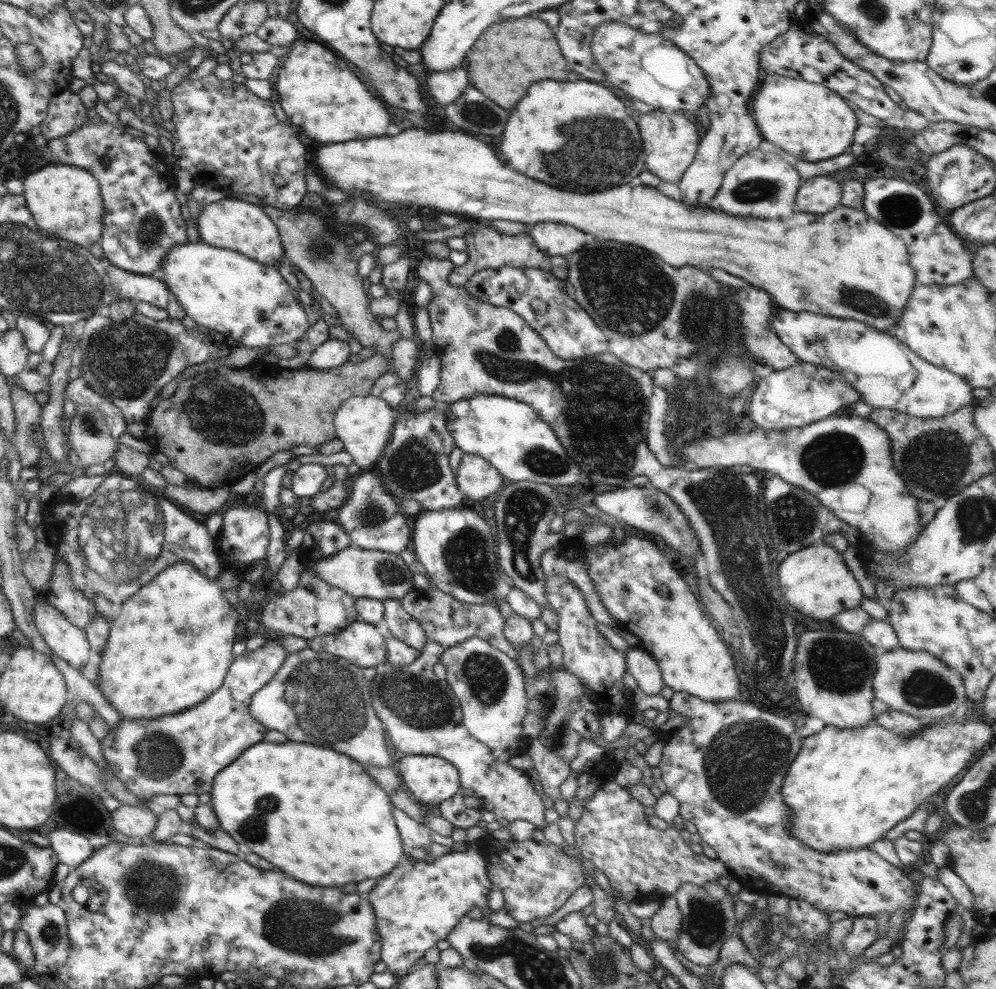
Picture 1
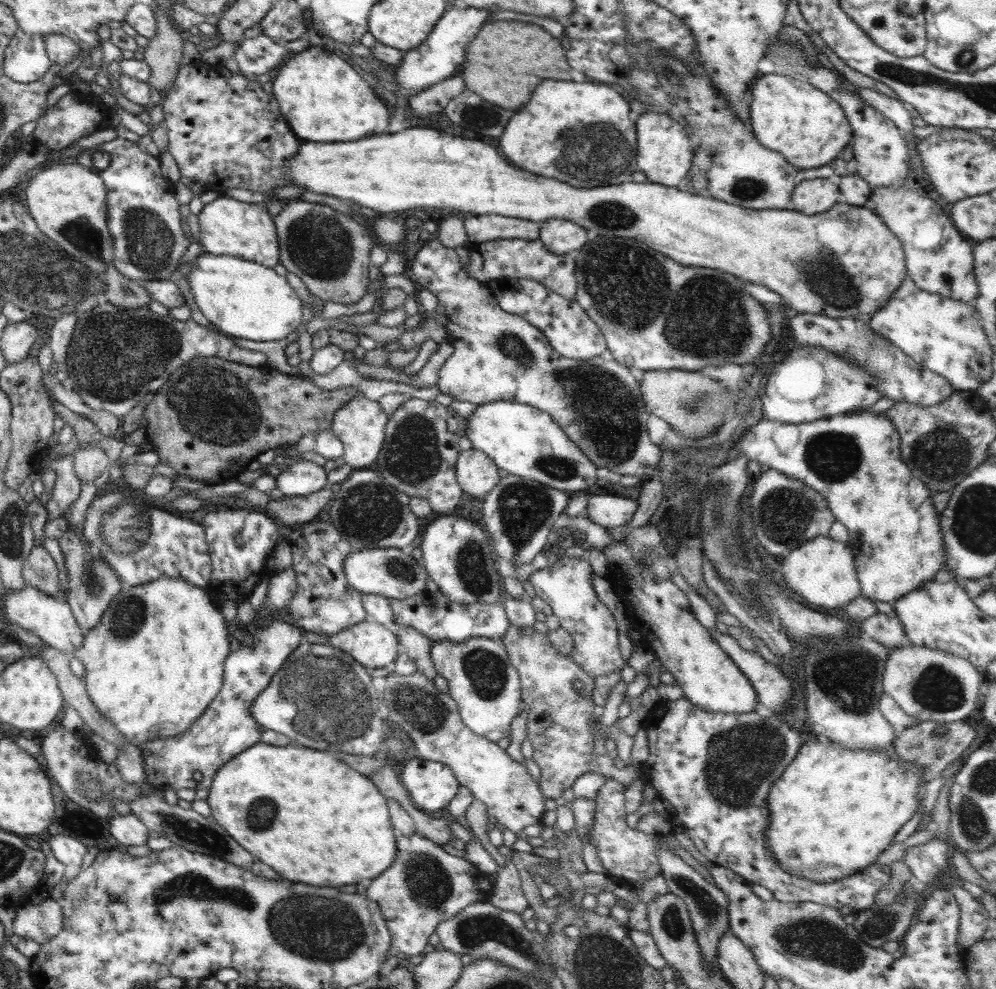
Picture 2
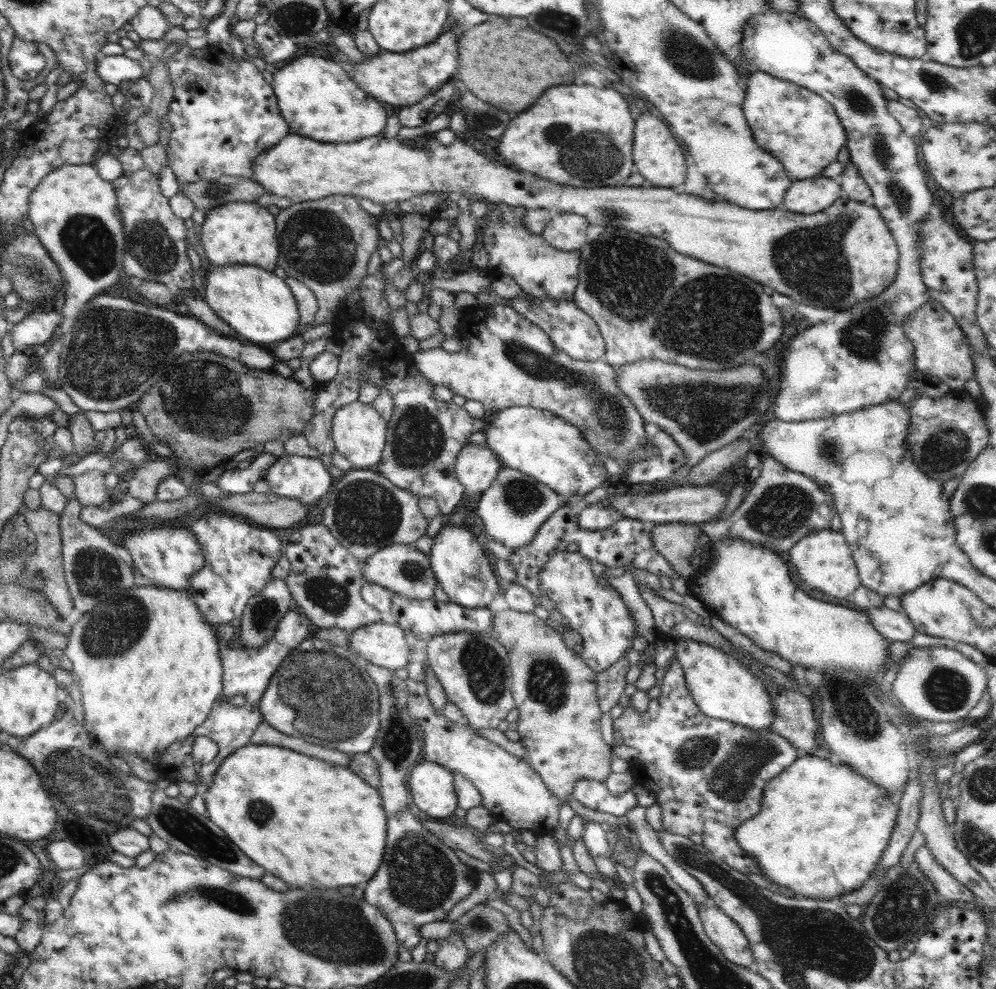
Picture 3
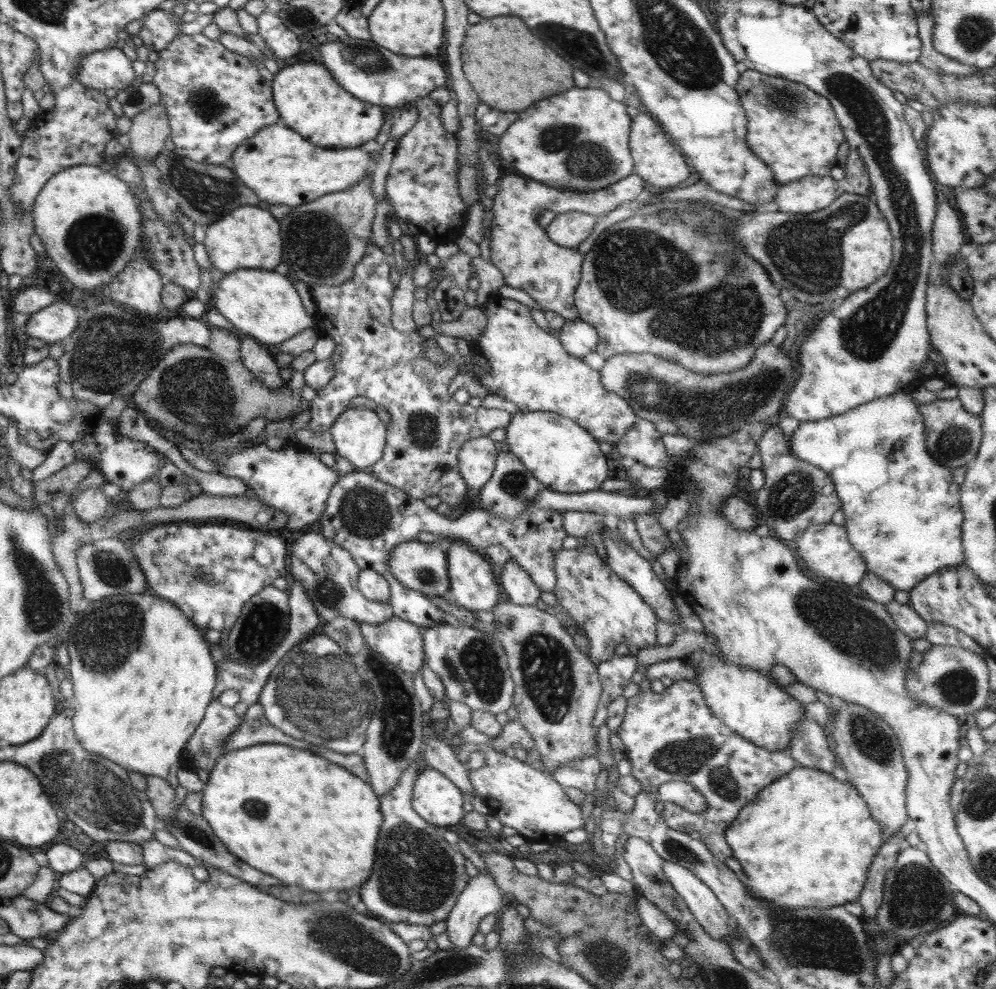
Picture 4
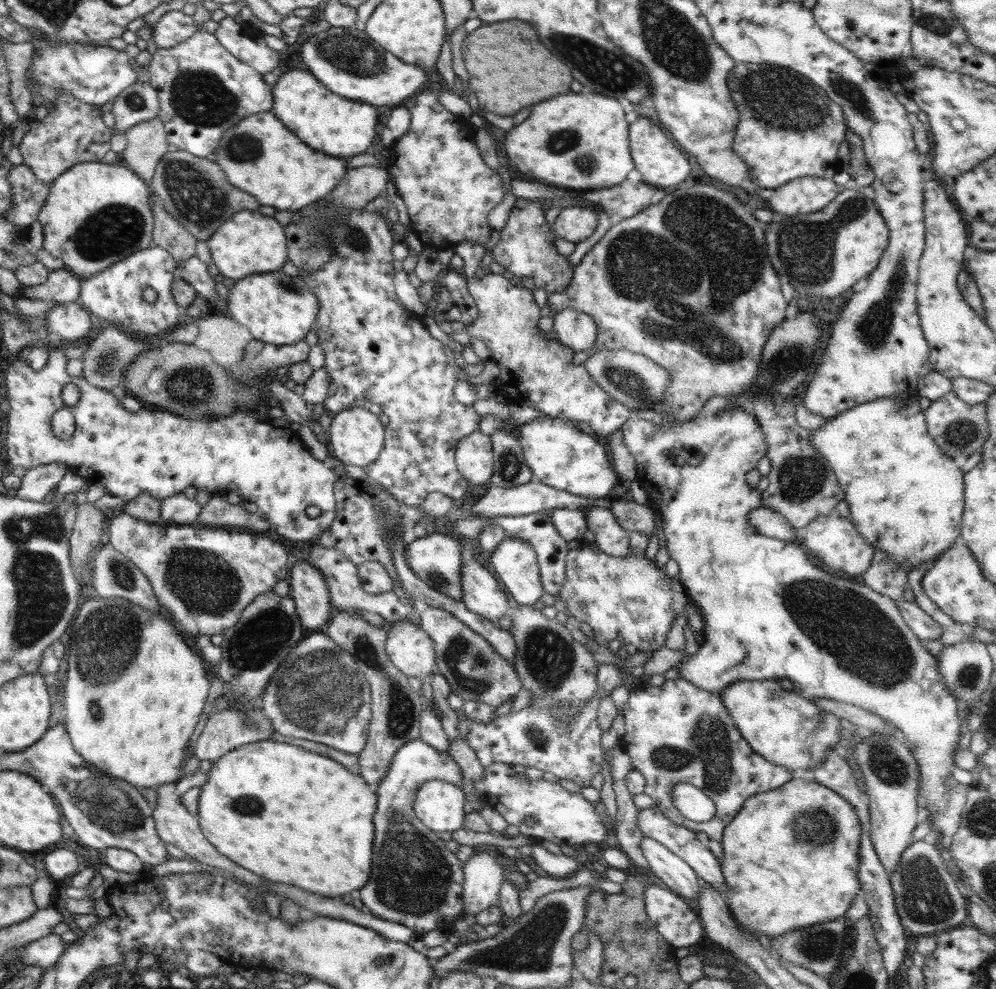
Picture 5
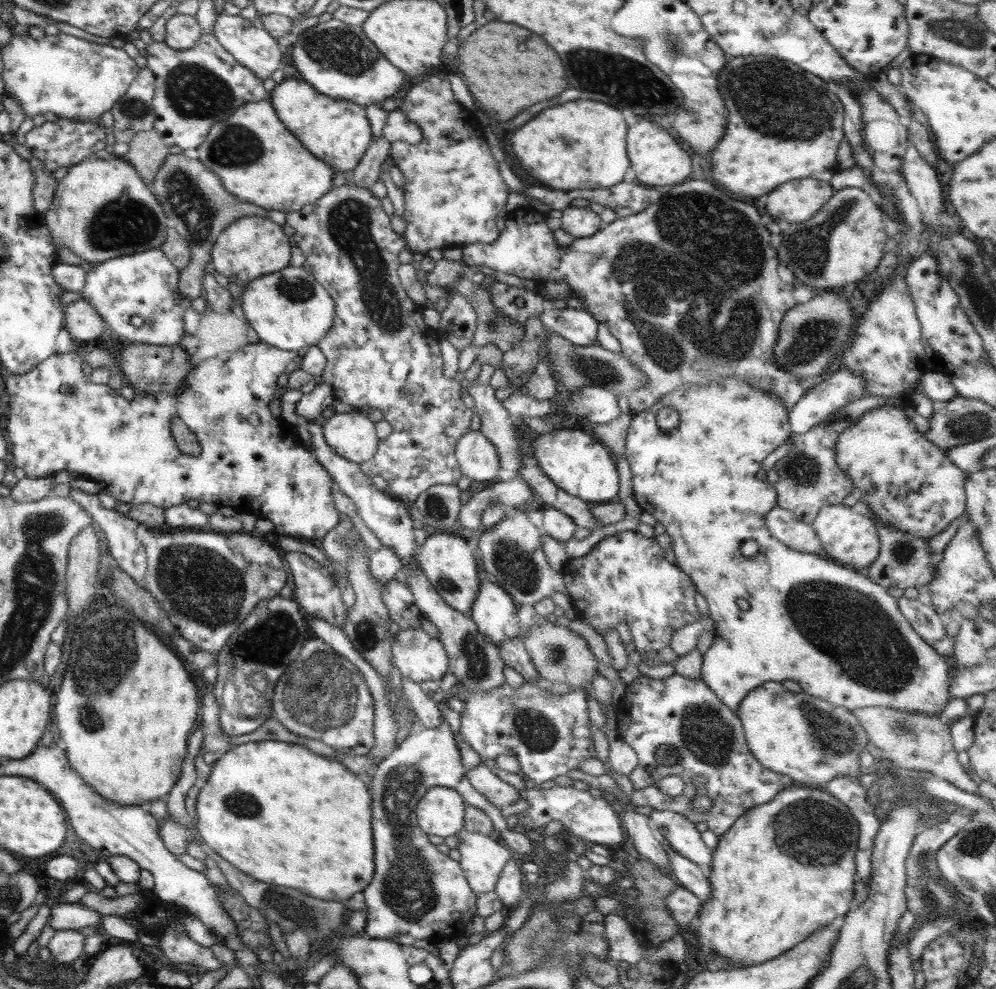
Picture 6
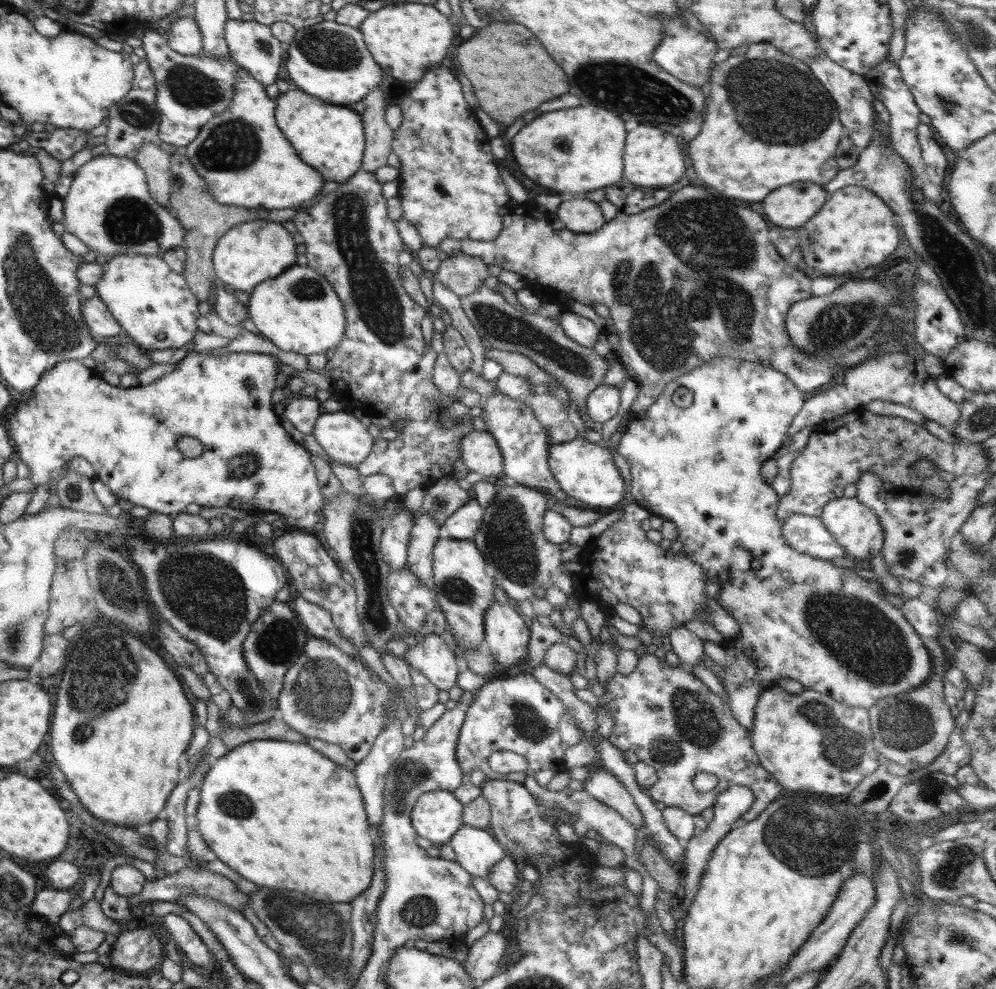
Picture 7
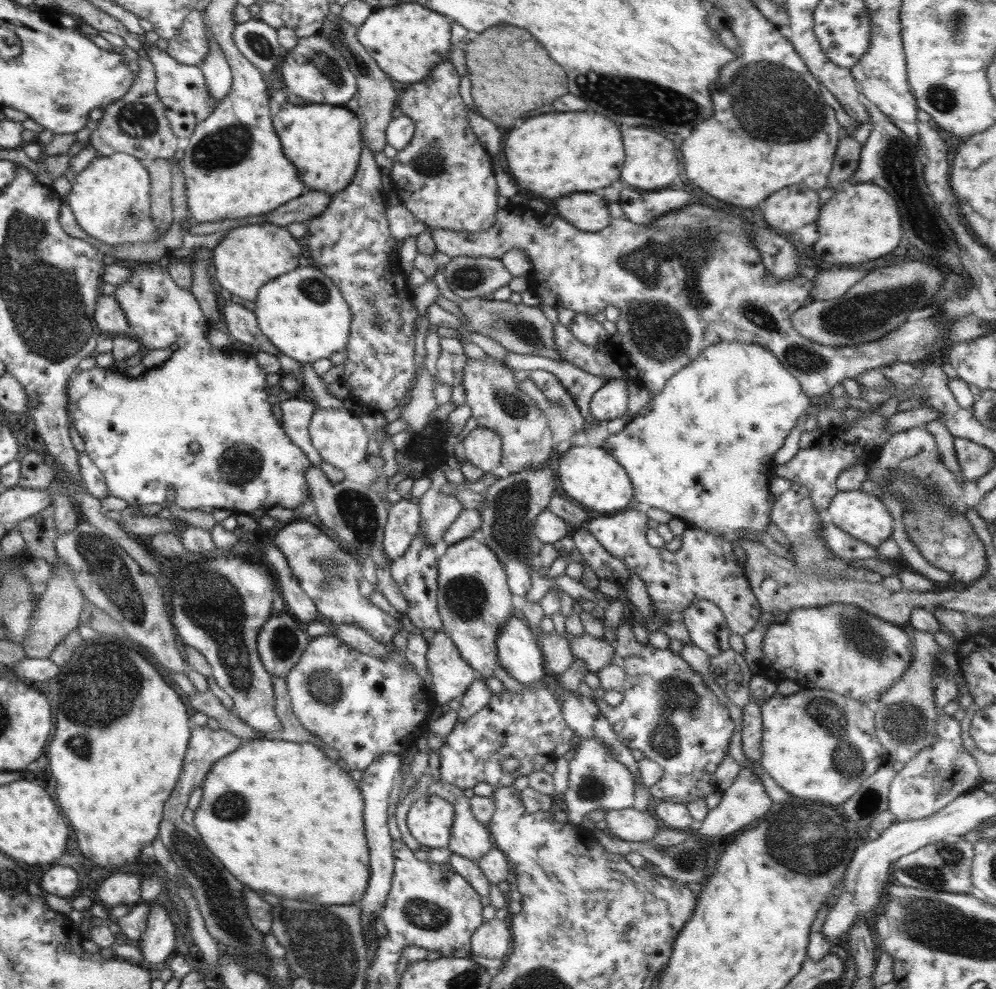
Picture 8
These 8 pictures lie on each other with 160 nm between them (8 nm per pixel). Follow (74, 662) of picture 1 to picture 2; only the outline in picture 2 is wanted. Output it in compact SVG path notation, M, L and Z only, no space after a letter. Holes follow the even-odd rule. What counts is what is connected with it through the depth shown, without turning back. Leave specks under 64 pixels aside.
M26 585L20 590L6 590L4 618L36 634L48 646L61 653L71 654L82 646L84 633L80 630L70 605L61 598L54 598L44 591Z

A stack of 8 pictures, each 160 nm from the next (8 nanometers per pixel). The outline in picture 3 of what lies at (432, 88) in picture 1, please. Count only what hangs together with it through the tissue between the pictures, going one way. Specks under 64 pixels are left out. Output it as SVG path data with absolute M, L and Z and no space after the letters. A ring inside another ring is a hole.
M456 81L447 83L416 104L402 106L400 113L397 115L401 126L408 126L408 128L424 126L426 122L436 118L445 108L452 106L456 94L454 92L456 90L454 82Z

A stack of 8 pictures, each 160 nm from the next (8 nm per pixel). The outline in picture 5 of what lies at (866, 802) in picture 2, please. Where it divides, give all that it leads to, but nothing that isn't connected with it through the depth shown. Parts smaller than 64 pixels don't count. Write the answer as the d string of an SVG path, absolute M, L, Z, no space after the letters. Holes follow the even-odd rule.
M792 779L779 786L777 789L764 791L760 794L748 797L740 807L738 814L724 827L723 839L721 844L724 852L724 862L721 863L721 871L727 884L725 895L728 897L730 914L738 922L738 926L752 938L764 941L771 938L784 936L792 930L806 928L806 926L818 926L824 922L832 922L845 916L846 911L850 908L852 900L860 894L861 884L859 881L859 850L862 826L859 816L856 814L854 807L835 790L822 786L816 781L804 781L803 779Z

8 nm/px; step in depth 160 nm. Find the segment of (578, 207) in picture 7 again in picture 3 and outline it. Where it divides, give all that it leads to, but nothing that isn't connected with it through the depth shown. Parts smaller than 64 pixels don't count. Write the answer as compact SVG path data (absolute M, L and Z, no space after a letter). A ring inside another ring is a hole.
M556 213L546 224L541 237L562 251L580 249L587 241L588 219L578 214Z

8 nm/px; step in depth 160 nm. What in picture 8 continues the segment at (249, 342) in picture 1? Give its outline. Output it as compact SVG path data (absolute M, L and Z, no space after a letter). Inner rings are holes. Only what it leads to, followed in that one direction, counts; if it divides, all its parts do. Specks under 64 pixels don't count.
M308 265L273 278L262 285L257 294L257 323L262 334L282 354L301 363L313 363L332 352L346 354L352 313L342 293L326 274Z

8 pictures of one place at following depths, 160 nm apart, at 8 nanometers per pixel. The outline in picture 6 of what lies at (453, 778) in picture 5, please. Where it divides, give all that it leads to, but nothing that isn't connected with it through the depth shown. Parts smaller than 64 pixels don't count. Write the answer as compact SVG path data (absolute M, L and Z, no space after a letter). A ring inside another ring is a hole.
M441 714L441 725L436 728L419 728L411 732L380 764L370 769L372 775L369 786L372 809L372 830L374 830L374 862L376 870L374 880L364 890L364 900L368 907L367 922L363 931L368 938L376 940L391 940L394 936L409 935L413 939L440 942L443 939L458 940L468 934L474 917L477 916L477 894L470 888L460 863L449 855L438 851L428 835L419 827L415 809L418 801L431 786L445 786L454 789L463 798L466 806L475 806L485 812L493 822L495 836L503 837L504 841L515 851L521 859L531 857L535 845L526 832L518 828L510 828L500 810L494 806L483 794L476 790L467 777L467 770L461 762L460 751L457 747L457 737L448 727Z

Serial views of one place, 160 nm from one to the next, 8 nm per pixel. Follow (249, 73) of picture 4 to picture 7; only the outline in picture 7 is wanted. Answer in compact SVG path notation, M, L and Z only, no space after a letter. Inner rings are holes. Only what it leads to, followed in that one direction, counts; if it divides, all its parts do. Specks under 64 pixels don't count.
M154 29L144 31L140 40L157 85L155 102L161 116L159 139L174 147L188 146L207 122L230 105L239 68L229 56L210 58L204 52L201 55L177 53L166 42L166 37Z

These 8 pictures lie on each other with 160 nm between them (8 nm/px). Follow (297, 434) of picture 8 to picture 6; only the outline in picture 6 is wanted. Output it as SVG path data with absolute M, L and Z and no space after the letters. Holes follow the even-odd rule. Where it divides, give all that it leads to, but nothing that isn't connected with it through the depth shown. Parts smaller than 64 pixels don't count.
M321 382L310 393L303 394L296 404L295 412L312 423L323 420L322 411L336 400L331 384Z

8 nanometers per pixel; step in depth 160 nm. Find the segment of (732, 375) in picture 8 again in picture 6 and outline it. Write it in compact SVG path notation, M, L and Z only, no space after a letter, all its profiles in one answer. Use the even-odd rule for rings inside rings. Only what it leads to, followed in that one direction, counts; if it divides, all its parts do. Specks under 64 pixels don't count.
M727 376L720 382L711 382L710 384L683 384L652 407L635 413L630 428L628 428L624 456L632 470L632 490L637 504L642 512L651 514L660 524L664 525L665 533L671 536L671 548L676 556L676 564L692 579L697 592L704 596L710 610L709 618L714 621L713 641L708 651L703 654L700 679L725 706L728 706L735 713L738 712L739 704L749 690L755 689L763 682L780 683L782 680L792 680L802 687L804 693L827 700L834 706L841 706L850 711L868 706L888 706L888 709L898 715L906 715L907 713L940 715L950 699L949 684L951 682L948 675L950 668L948 668L946 659L939 655L936 649L911 627L908 619L901 613L897 599L892 597L883 586L870 581L862 574L858 574L854 568L838 564L830 559L820 558L815 554L794 550L774 538L767 529L765 517L777 505L778 493L774 489L774 484L758 480L756 473L762 468L764 459L789 440L790 434L792 434L789 412L790 410L787 410L783 402L777 396L773 396L771 392L752 388L737 376ZM665 405L672 405L679 412L679 424L675 429L663 430L656 423L657 410ZM746 540L754 540L758 544L758 553L754 556L742 555L740 546Z

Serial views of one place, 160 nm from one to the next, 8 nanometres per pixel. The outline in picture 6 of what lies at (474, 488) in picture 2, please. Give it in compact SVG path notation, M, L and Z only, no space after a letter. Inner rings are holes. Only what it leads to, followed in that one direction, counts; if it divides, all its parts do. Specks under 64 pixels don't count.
M480 431L464 434L456 444L456 461L461 475L484 484L498 480L500 458L494 444Z

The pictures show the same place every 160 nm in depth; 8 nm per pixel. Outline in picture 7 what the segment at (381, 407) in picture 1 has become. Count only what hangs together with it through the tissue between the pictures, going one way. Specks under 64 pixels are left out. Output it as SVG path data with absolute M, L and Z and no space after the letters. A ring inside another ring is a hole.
M322 411L312 434L331 461L356 467L374 448L367 427L352 413Z

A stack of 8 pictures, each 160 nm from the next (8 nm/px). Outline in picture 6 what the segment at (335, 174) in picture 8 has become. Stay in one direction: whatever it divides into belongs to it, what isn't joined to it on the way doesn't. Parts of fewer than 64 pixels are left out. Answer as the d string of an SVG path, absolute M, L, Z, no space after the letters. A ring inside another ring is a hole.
M284 79L276 84L269 99L282 124L296 134L296 138L316 158L328 163L332 170L349 175L367 152L373 134L365 107L324 96L304 80L297 79Z

